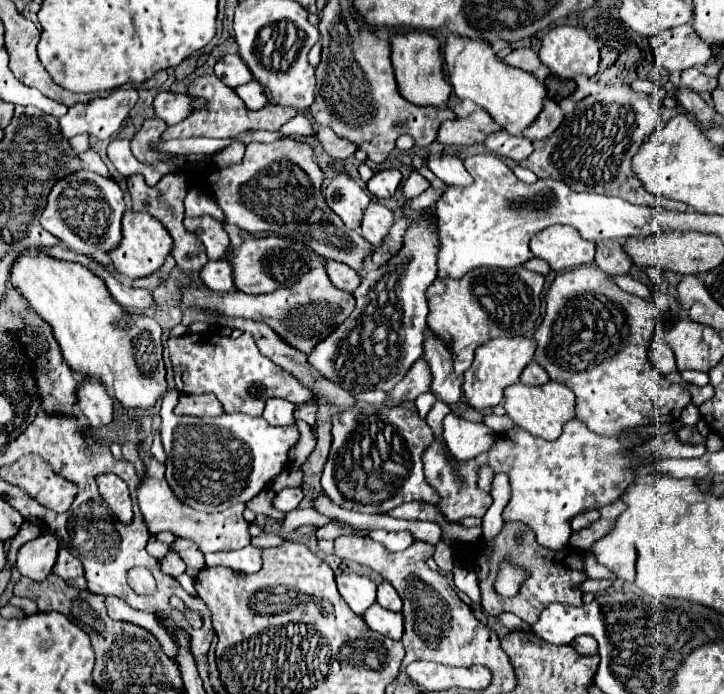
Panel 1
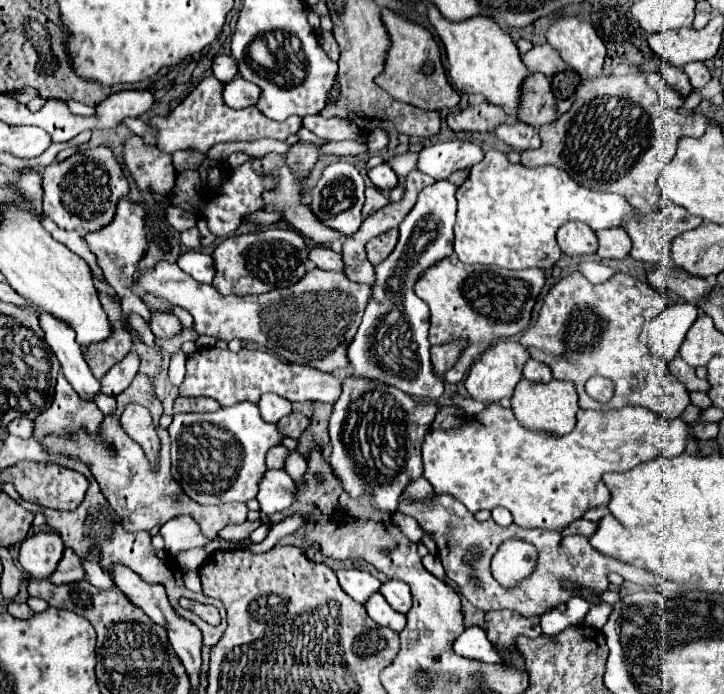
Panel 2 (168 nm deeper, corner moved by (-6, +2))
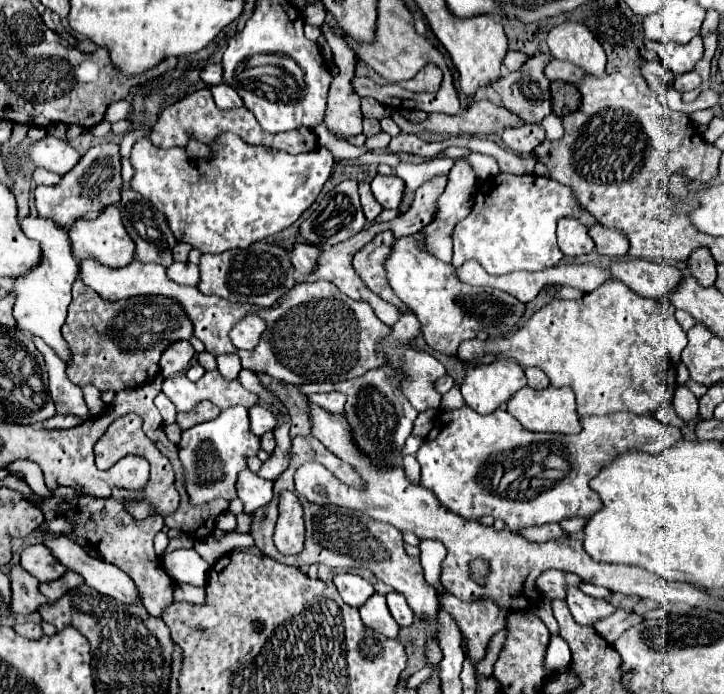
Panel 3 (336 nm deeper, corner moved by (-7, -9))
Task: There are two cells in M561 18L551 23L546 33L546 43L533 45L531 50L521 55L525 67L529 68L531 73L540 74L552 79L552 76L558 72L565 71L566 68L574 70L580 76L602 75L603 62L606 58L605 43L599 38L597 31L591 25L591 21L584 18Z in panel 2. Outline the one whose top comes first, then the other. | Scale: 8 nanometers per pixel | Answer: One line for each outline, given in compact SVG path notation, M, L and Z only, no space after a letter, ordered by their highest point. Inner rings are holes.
M561 18L551 23L546 43L560 54L562 63L580 76L602 75L606 58L605 43L599 38L591 21L584 18Z
M548 43L533 45L531 50L521 55L521 59L531 73L539 72L550 79L567 68L562 63L559 52Z

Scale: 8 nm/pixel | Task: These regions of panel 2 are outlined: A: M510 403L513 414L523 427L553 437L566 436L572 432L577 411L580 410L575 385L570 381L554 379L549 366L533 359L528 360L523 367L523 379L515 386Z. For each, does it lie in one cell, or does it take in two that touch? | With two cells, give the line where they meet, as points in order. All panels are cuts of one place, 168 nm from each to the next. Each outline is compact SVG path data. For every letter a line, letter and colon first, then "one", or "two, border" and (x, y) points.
A: two, border (523, 379), (538, 382), (554, 379)

